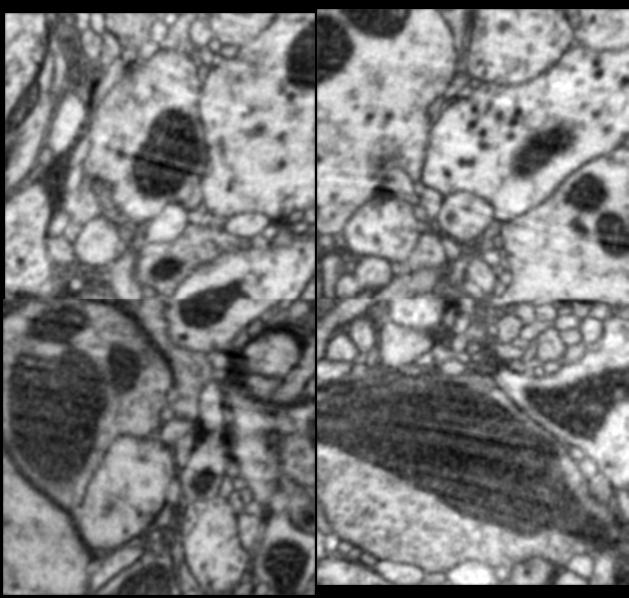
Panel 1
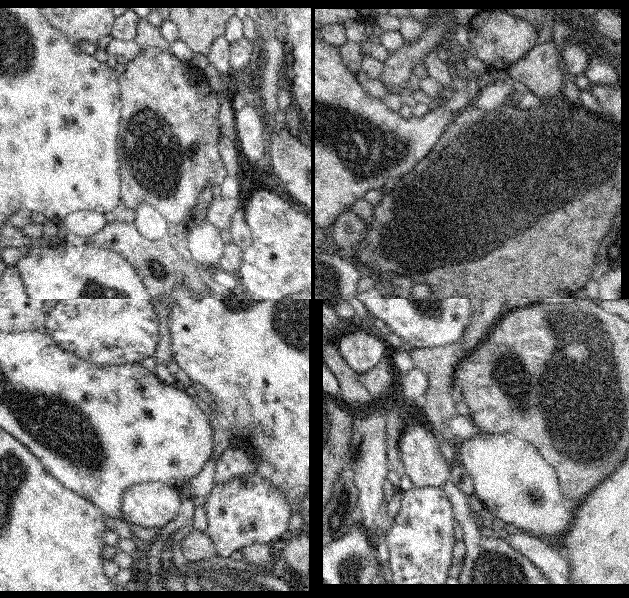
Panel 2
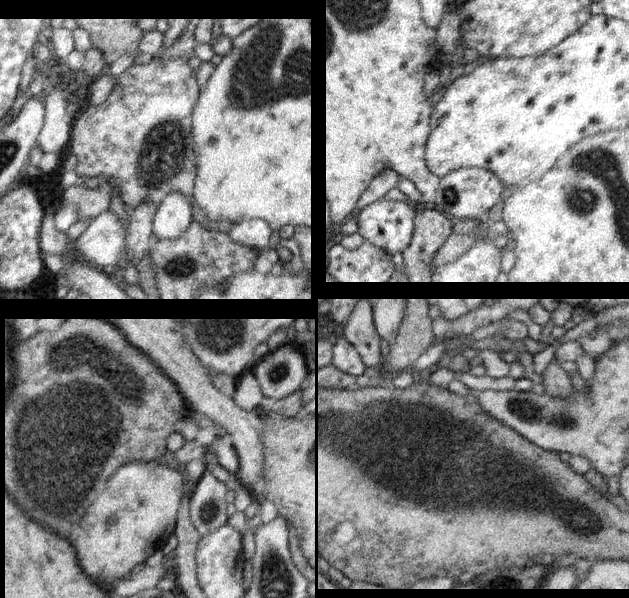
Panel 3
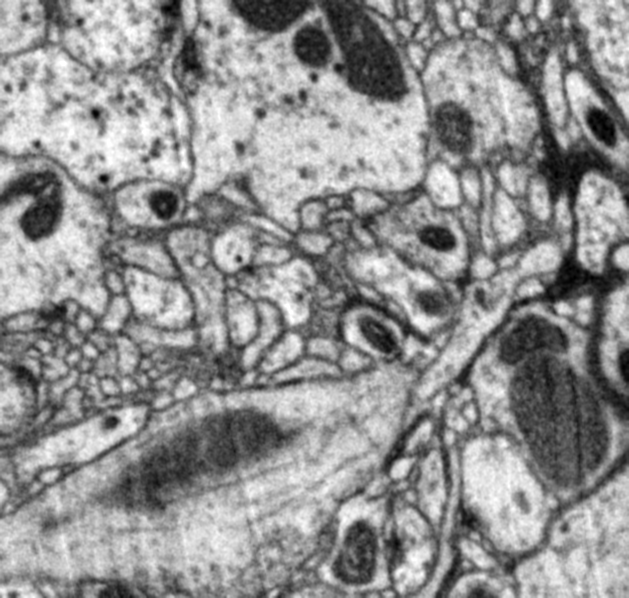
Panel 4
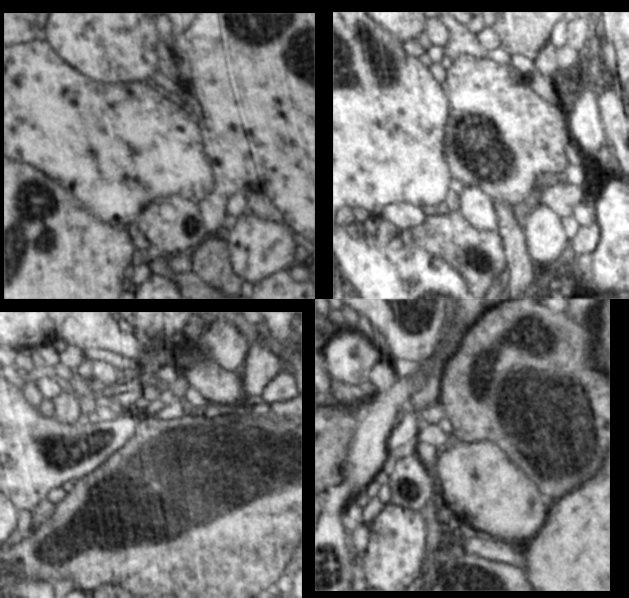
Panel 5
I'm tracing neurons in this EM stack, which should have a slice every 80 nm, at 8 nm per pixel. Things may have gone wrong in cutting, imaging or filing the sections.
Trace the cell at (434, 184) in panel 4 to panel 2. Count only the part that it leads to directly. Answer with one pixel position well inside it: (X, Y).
(154, 227)

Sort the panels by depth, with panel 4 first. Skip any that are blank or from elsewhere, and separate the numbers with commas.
4, 3, 5, 1, 2

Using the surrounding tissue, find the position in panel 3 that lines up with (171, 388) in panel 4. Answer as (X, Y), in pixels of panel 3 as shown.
(454, 379)

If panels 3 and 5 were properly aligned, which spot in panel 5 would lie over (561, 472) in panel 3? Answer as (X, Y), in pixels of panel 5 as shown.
(73, 501)

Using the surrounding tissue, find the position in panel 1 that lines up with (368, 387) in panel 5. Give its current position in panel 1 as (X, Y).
(252, 373)

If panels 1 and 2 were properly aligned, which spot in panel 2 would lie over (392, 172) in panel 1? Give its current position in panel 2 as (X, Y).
(239, 460)

